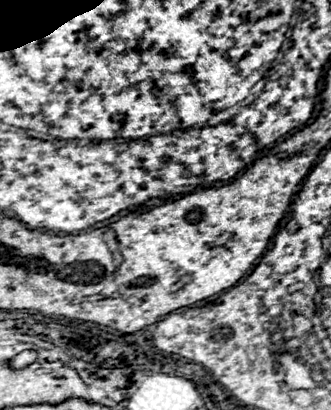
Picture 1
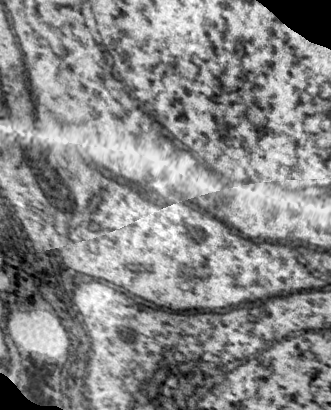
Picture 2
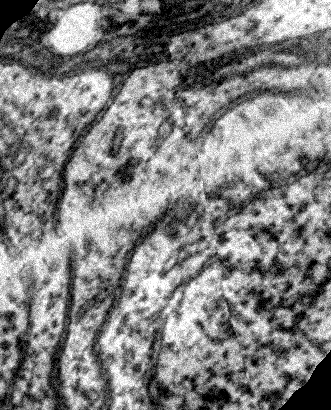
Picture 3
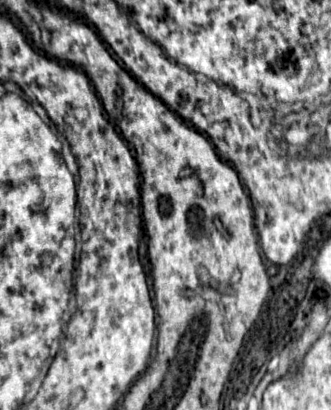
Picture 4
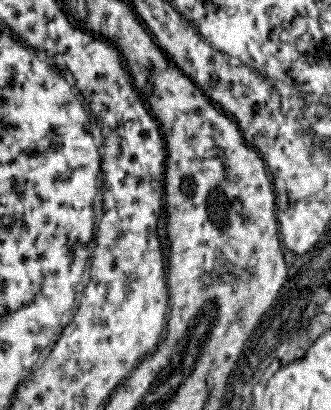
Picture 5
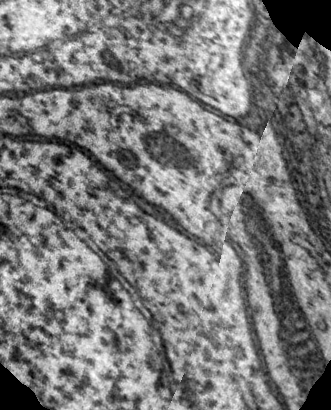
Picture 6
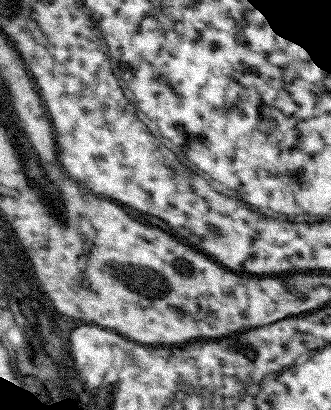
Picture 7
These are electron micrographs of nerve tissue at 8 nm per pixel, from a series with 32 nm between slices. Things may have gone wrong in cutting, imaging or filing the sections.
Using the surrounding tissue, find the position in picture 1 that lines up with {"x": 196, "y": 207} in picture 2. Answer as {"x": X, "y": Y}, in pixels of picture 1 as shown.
{"x": 173, "y": 198}

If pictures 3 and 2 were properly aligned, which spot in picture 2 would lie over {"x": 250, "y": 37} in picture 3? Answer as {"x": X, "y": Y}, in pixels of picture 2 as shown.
{"x": 7, "y": 149}

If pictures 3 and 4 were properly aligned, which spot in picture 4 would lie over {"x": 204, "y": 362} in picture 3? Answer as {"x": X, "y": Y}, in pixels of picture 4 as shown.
{"x": 1, "y": 143}

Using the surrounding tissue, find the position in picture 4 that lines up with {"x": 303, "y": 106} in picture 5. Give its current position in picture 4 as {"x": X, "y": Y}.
{"x": 274, "y": 118}

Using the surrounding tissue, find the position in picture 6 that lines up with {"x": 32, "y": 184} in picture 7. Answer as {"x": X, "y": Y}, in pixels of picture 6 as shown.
{"x": 275, "y": 244}

